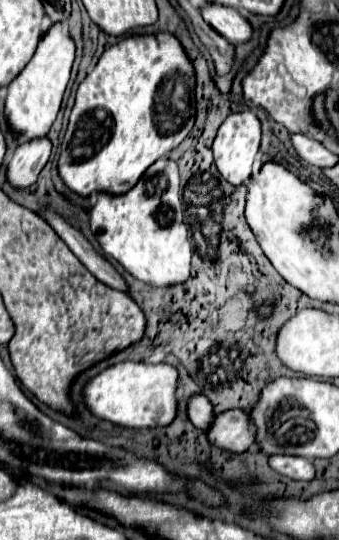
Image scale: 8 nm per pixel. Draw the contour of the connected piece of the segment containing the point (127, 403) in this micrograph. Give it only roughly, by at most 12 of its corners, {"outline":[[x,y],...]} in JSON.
{"outline":[[123,361],[83,387],[101,421],[129,429],[175,417],[173,365]]}

